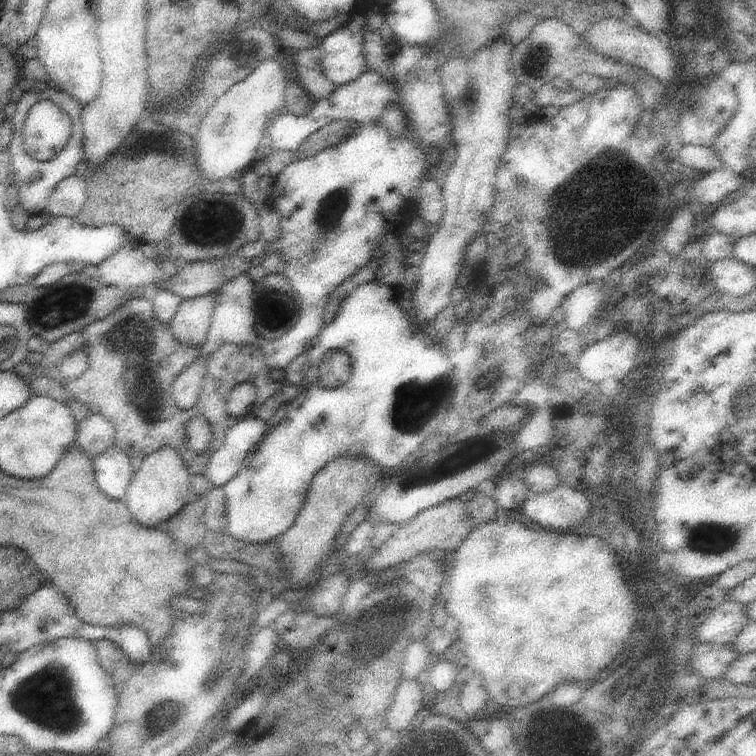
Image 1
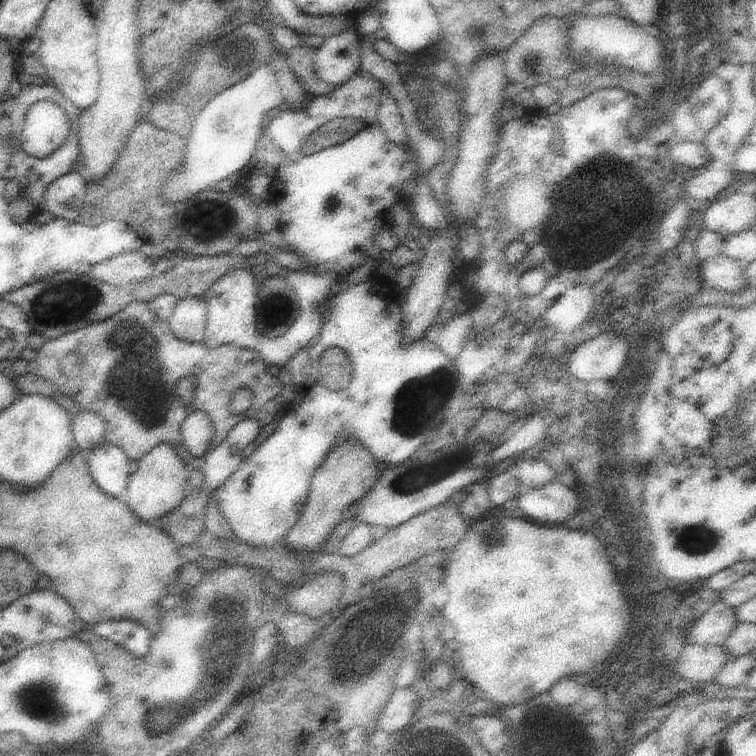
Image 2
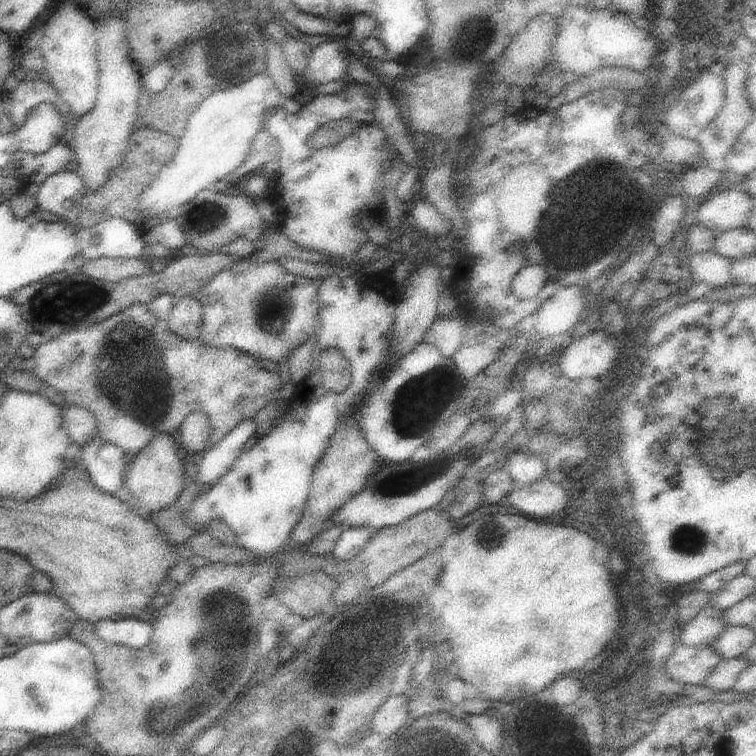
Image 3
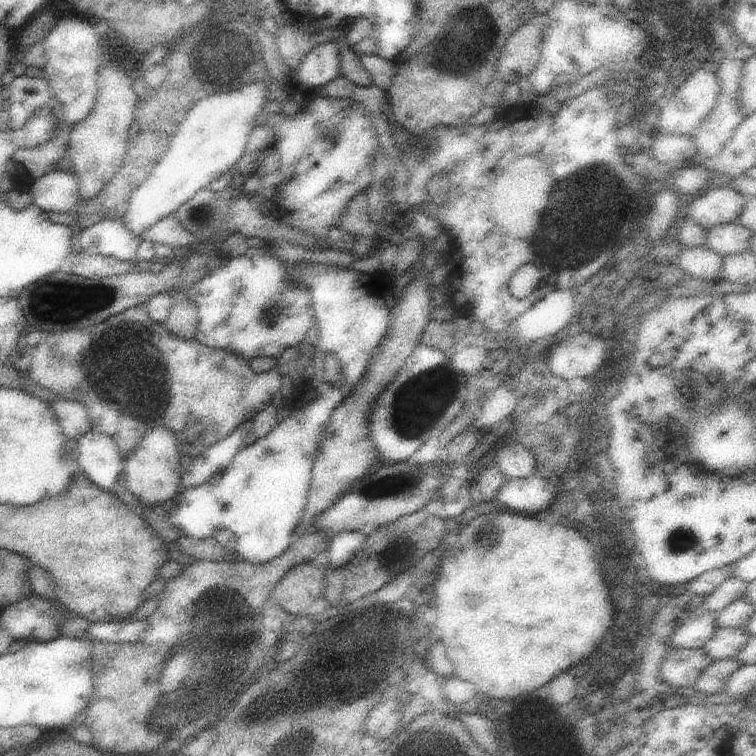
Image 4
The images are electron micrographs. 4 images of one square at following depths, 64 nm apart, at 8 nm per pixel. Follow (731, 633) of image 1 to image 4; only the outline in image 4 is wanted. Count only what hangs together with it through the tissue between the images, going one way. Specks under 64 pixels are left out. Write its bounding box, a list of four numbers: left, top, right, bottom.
[671,608,719,650]

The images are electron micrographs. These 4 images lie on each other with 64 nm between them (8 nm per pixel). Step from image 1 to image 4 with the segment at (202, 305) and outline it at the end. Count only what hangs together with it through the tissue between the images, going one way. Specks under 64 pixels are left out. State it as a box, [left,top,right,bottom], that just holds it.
[165,294,199,340]

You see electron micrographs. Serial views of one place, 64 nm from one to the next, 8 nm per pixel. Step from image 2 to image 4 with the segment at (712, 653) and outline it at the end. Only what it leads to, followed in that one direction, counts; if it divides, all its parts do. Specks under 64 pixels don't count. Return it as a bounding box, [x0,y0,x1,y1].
[661,648,715,688]

